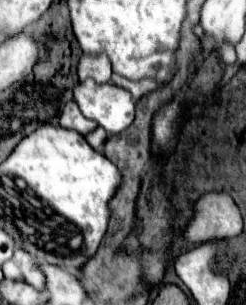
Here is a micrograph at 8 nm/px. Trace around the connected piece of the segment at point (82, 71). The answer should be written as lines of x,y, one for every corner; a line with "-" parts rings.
82,54
80,62
78,62
78,78
86,80
92,78
98,84
104,84
110,80
112,68
110,68
110,60
106,58
106,54
96,56
96,54

